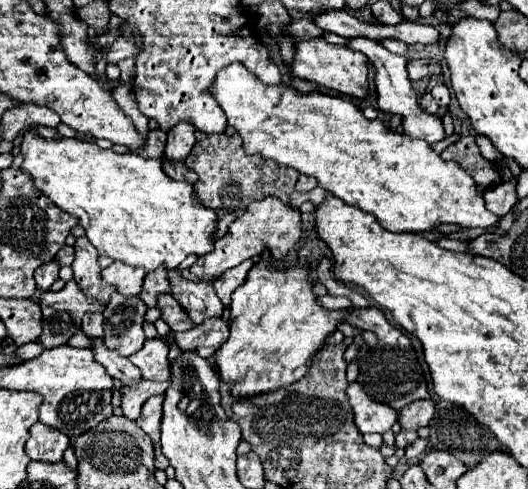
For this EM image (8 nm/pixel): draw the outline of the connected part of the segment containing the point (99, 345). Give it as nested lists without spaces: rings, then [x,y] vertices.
[[[90,338],[90,340],[92,340],[94,360],[100,362],[114,380],[118,380],[122,386],[132,386],[142,380],[140,370],[128,358],[122,358],[118,352],[108,350],[102,338]]]

